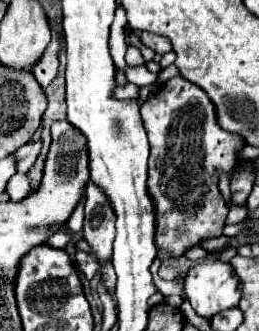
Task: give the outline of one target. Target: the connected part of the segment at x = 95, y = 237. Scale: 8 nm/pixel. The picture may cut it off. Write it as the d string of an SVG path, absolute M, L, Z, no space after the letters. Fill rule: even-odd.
M92 180L86 186L86 218L84 218L84 238L94 248L98 262L112 260L112 242L114 242L114 222L116 216L108 208L108 198Z

